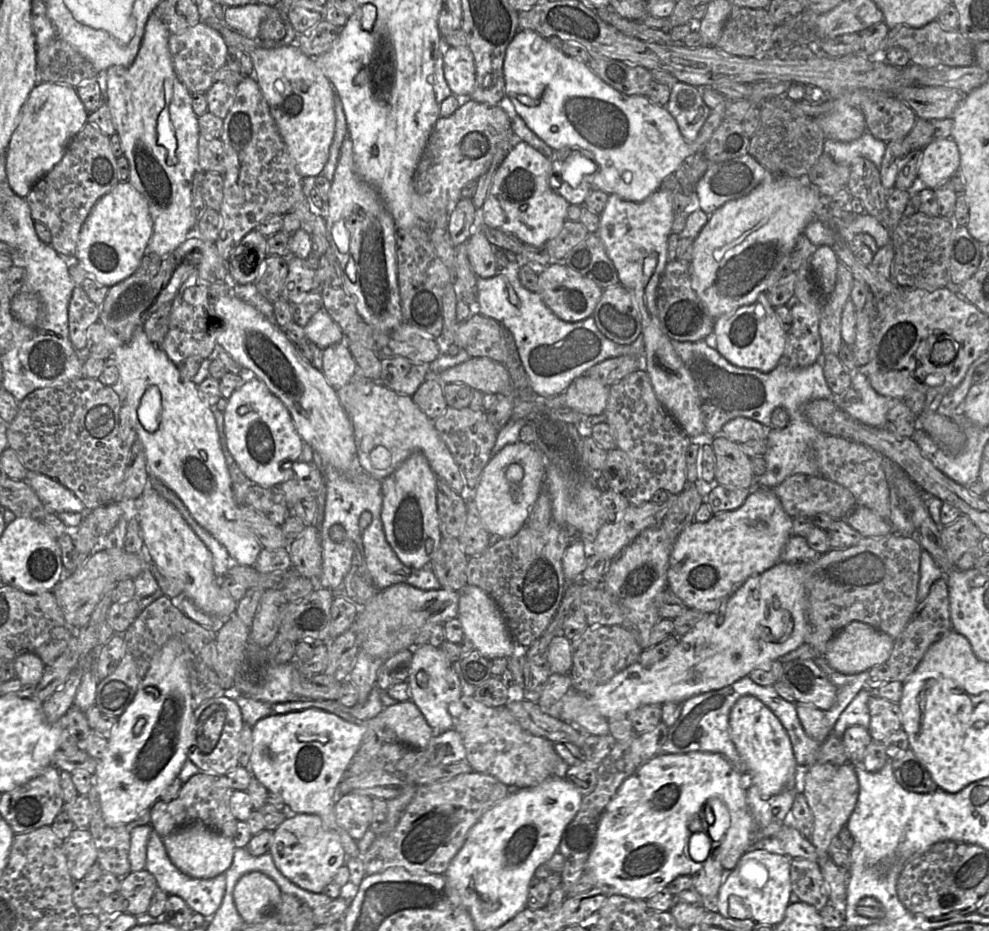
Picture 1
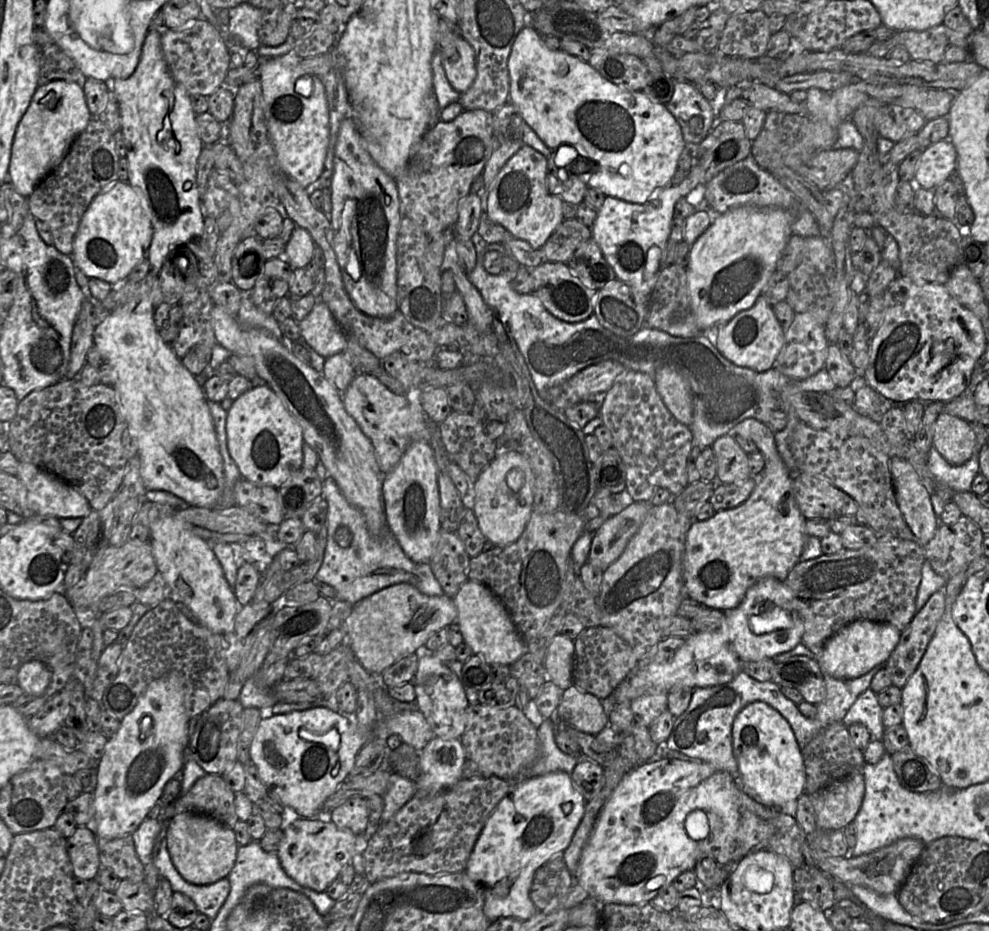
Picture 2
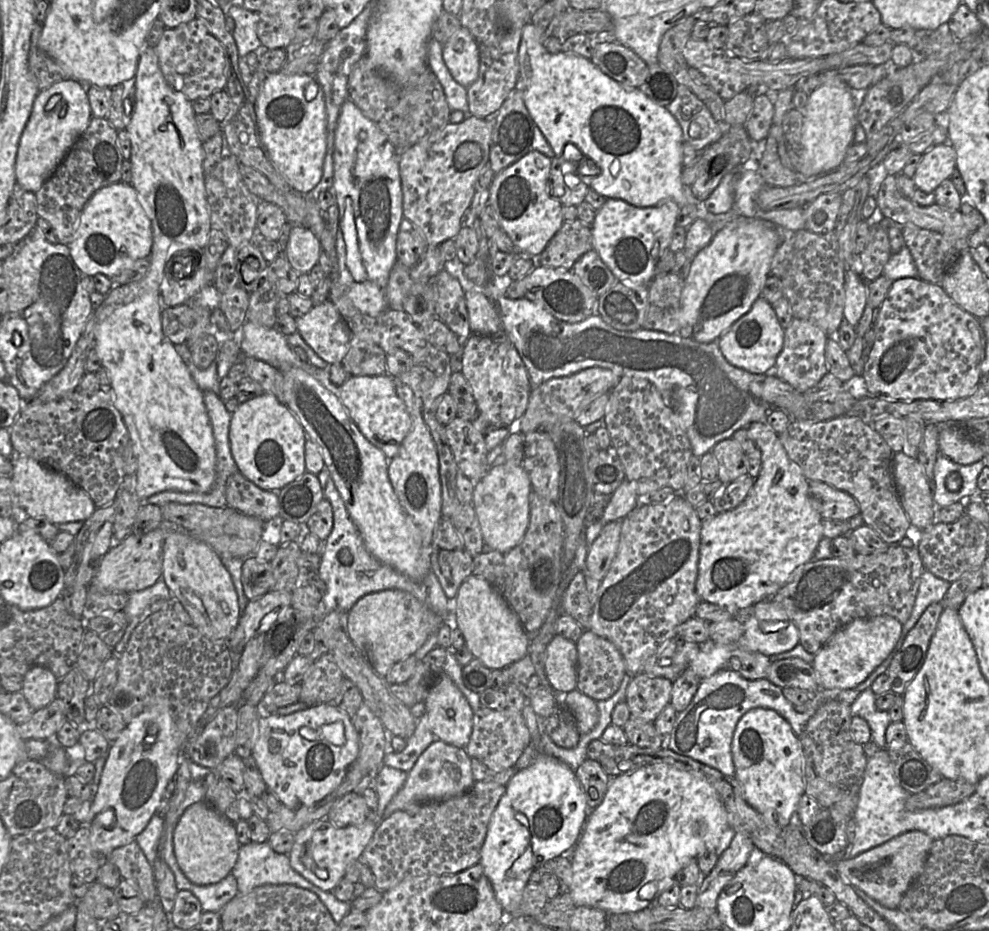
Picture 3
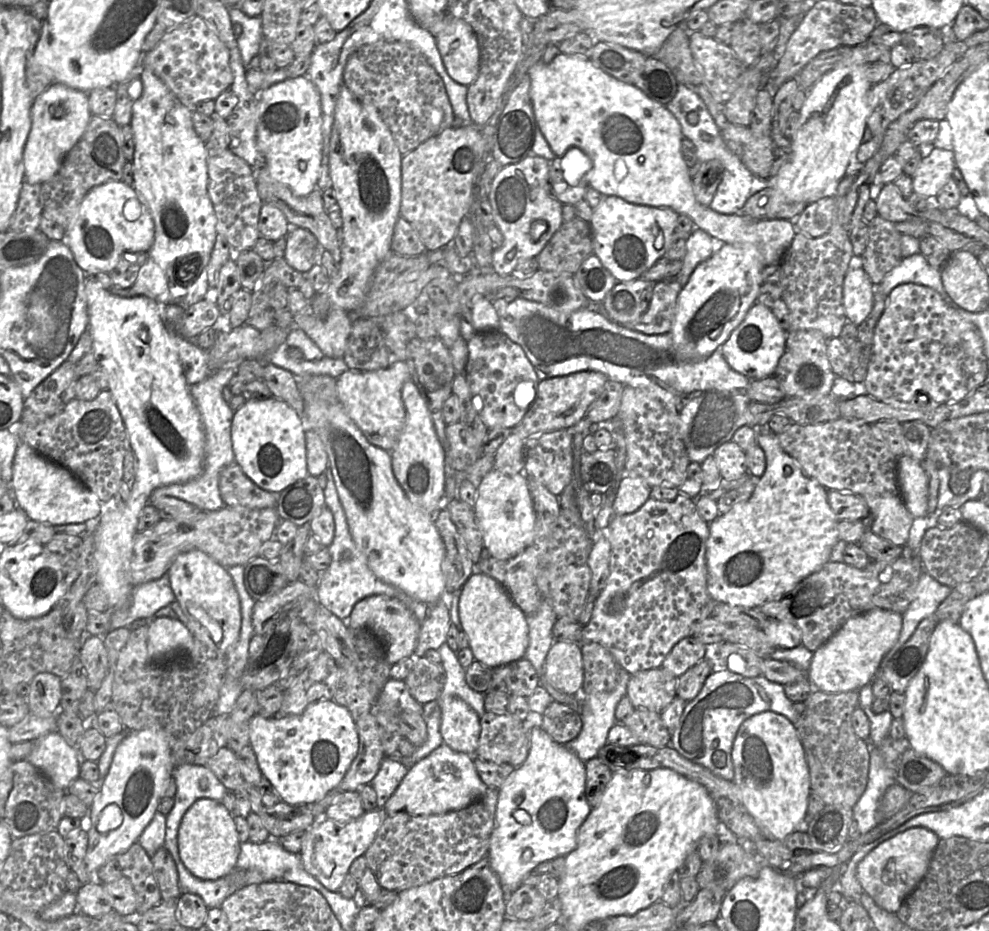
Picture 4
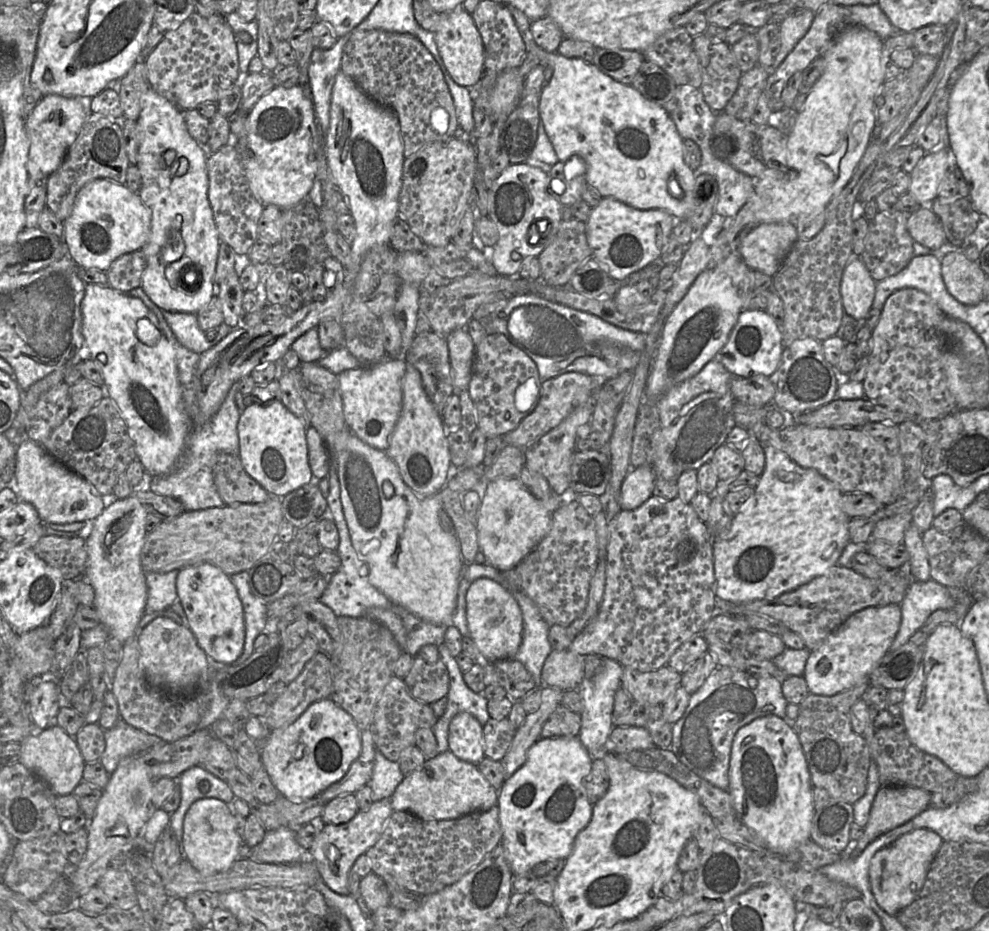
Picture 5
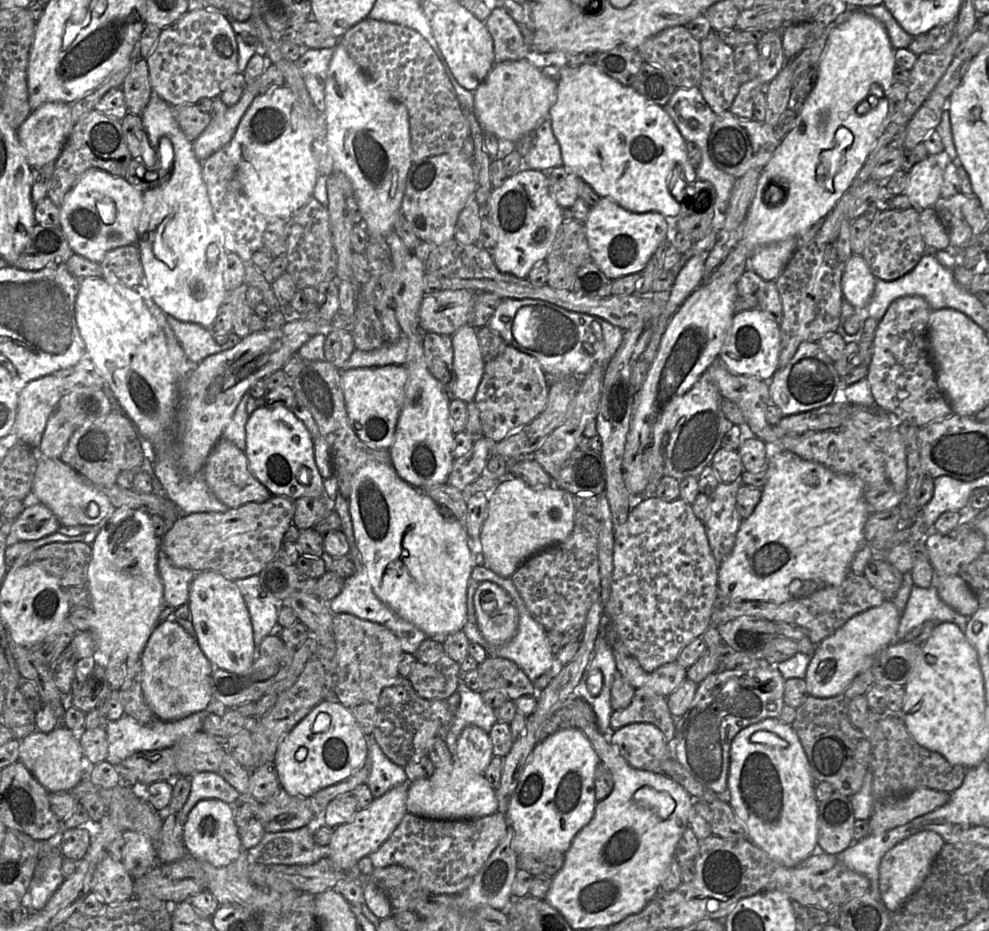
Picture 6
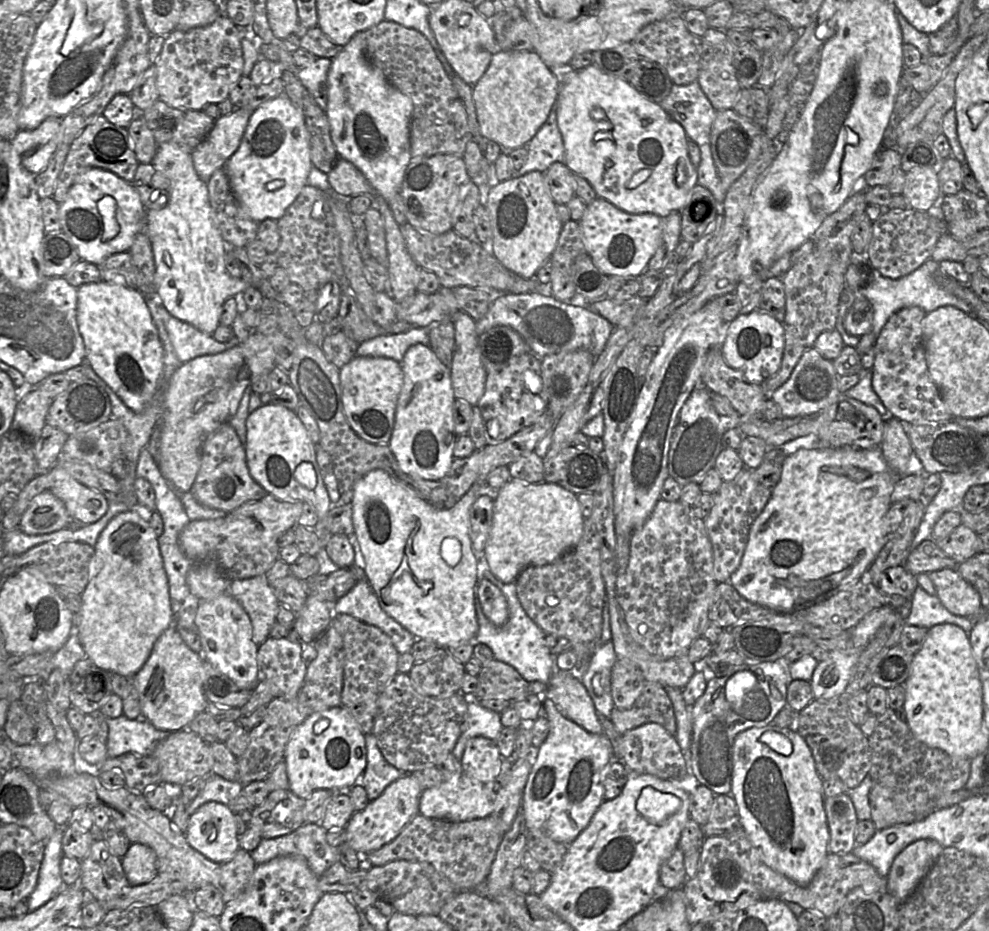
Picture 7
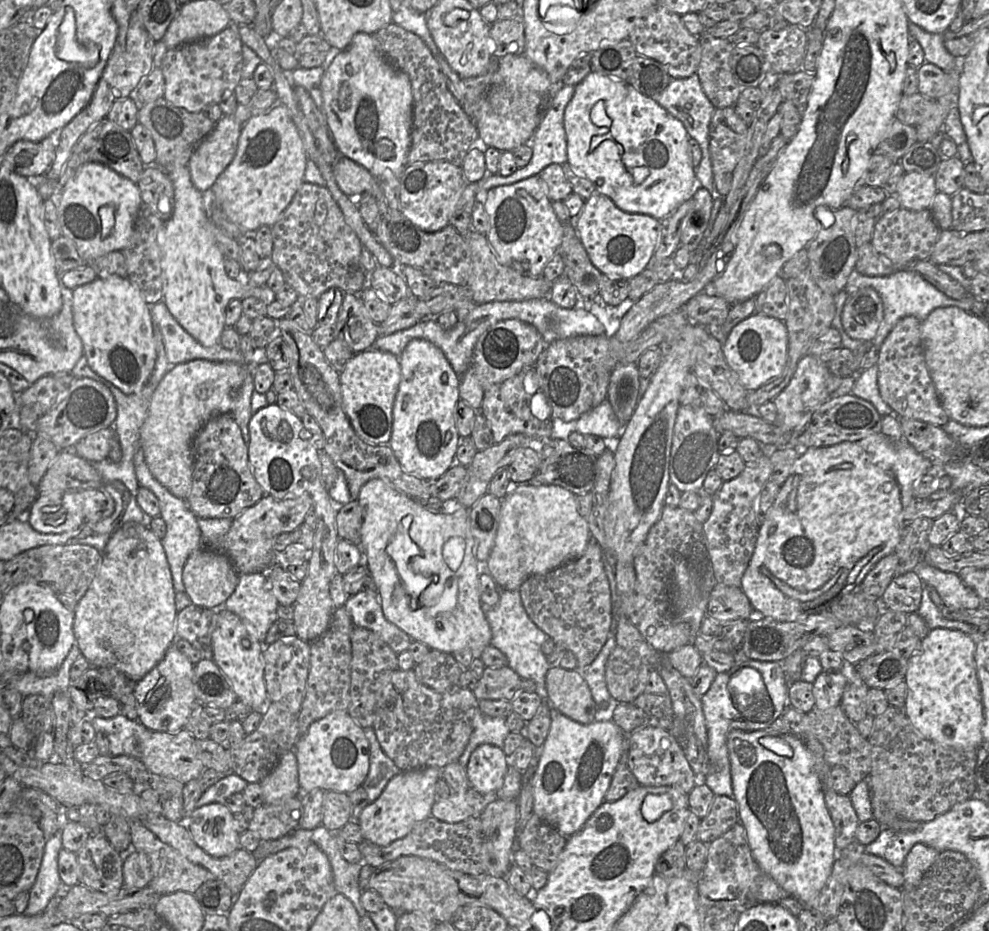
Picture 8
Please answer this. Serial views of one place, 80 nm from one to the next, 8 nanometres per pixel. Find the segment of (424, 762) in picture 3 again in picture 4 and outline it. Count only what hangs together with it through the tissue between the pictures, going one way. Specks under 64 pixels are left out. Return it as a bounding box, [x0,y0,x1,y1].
[383,743,487,817]

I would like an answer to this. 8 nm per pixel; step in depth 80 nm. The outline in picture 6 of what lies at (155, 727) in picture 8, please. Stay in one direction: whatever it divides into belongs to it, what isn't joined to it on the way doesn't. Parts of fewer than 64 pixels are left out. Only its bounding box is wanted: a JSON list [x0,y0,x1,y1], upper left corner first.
[141,621,214,721]

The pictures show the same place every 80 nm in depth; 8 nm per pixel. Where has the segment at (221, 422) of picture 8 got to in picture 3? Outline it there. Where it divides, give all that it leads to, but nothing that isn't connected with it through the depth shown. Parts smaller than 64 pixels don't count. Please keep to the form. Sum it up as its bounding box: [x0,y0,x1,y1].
[226,471,280,521]

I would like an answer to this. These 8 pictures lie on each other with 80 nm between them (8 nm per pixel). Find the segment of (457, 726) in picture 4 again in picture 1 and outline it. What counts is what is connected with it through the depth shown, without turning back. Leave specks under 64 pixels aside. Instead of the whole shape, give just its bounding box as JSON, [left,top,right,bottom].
[409,645,463,737]

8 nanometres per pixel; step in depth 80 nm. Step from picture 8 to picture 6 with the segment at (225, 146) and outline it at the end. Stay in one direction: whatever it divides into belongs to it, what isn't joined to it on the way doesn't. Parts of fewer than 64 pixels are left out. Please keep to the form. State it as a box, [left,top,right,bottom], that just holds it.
[194,82,258,162]

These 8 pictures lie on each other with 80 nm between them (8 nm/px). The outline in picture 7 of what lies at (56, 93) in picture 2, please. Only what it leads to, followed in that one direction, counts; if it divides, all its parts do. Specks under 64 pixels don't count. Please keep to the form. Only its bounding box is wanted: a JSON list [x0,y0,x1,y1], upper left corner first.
[11,117,61,175]

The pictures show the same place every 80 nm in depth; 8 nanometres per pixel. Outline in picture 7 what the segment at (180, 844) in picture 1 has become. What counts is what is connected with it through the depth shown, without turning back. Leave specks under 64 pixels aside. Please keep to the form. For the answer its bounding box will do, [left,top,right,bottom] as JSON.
[185,802,240,863]

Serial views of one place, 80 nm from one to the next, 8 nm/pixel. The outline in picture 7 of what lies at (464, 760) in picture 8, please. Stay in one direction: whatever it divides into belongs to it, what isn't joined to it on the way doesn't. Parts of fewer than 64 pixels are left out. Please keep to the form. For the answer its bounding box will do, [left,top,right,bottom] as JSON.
[451,694,503,761]

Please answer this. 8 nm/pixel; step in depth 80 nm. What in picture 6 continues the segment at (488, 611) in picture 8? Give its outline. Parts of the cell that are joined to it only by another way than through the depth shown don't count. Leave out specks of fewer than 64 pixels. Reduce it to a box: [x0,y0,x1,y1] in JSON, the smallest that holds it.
[462,565,557,683]

